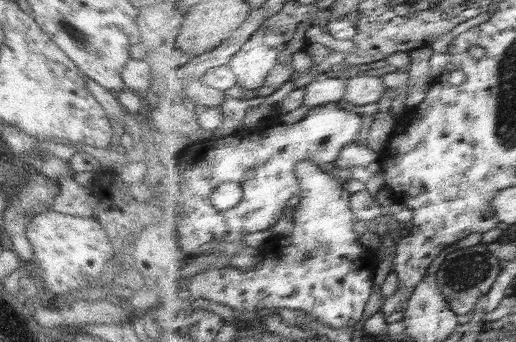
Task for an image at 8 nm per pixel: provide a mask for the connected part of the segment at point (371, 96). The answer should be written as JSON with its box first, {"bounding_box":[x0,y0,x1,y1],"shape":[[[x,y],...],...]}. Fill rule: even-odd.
{"bounding_box":[344,71,387,106],"shape":[[[368,71],[365,74],[346,78],[346,93],[344,101],[355,106],[362,106],[376,103],[384,96],[387,85],[382,79],[381,72]]]}

